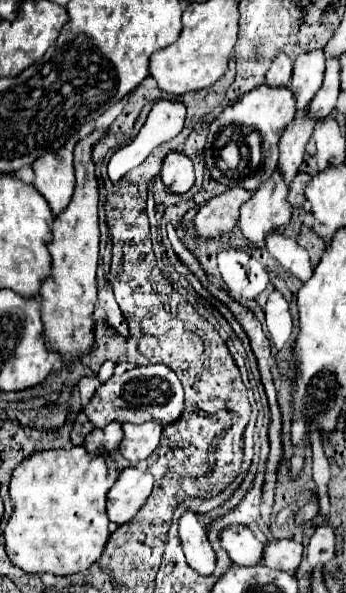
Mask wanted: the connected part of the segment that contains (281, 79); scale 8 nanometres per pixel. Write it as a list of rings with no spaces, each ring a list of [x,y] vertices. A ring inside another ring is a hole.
[[[279,55],[273,61],[271,69],[267,71],[265,85],[269,85],[269,87],[287,87],[289,81],[291,81],[291,69],[293,69],[291,59],[287,59],[287,55]]]

